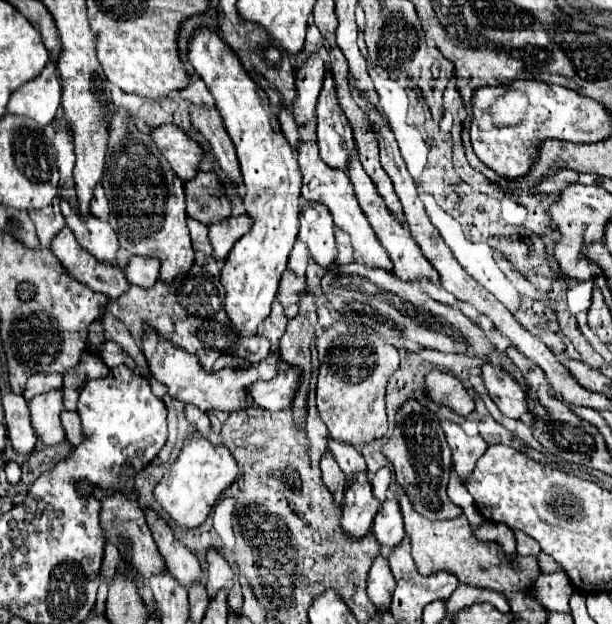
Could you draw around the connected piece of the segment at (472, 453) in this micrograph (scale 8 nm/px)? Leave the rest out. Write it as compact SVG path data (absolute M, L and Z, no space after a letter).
M442 421L442 429L444 429L446 441L448 441L450 449L452 449L452 459L456 463L456 473L464 481L466 475L470 475L470 471L474 469L476 459L484 451L484 439L480 435L468 437L462 431L462 427L452 423L452 421Z

